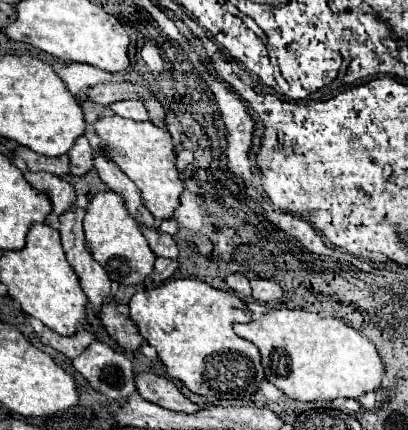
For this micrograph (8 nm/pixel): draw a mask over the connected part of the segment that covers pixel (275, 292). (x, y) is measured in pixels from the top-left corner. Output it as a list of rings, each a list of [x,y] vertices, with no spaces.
[[[255,278],[251,280],[251,288],[253,288],[253,298],[259,302],[277,302],[283,296],[281,286],[273,280]]]

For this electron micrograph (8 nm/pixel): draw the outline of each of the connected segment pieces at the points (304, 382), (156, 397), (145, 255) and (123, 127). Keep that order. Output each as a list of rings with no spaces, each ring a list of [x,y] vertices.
[[[275,308],[247,324],[233,324],[233,330],[259,348],[267,380],[293,400],[325,402],[341,396],[359,398],[381,386],[383,364],[375,346],[333,316]]]
[[[145,372],[145,374],[135,376],[135,384],[137,384],[139,394],[145,400],[155,402],[155,404],[159,404],[159,406],[163,406],[167,410],[185,412],[185,414],[195,414],[195,412],[201,410],[201,406],[193,404],[187,396],[183,396],[179,392],[179,388],[175,386],[175,382],[165,378],[165,376]]]
[[[111,190],[97,192],[89,200],[89,206],[85,208],[83,230],[85,230],[87,248],[93,252],[95,260],[105,268],[105,272],[109,274],[111,280],[125,284],[125,286],[147,280],[147,276],[153,270],[155,254],[151,252],[137,222],[127,214],[127,210],[123,206],[123,198],[119,194],[115,194]]]
[[[101,116],[93,122],[95,134],[101,138],[101,146],[109,160],[113,160],[141,190],[145,208],[157,218],[165,220],[173,216],[175,206],[179,204],[179,196],[183,192],[183,182],[179,180],[177,168],[173,164],[173,144],[167,130],[157,128],[153,122],[135,122],[121,116]]]

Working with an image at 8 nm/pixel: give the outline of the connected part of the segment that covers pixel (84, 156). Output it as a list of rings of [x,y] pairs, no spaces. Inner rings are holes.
[[[79,136],[79,140],[75,140],[69,152],[69,172],[75,176],[83,176],[85,172],[91,170],[91,158],[93,150],[89,146],[89,140],[85,136]]]

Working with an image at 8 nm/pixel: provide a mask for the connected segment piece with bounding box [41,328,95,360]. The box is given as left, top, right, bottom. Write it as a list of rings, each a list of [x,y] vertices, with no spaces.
[[[49,328],[41,334],[41,342],[45,344],[45,346],[51,346],[51,348],[55,348],[55,350],[59,350],[59,352],[63,352],[67,358],[75,358],[75,356],[79,356],[91,342],[95,340],[95,336],[91,334],[91,332],[87,332],[87,330],[79,330],[79,332],[75,332],[75,336],[59,336],[57,332],[51,332]]]

